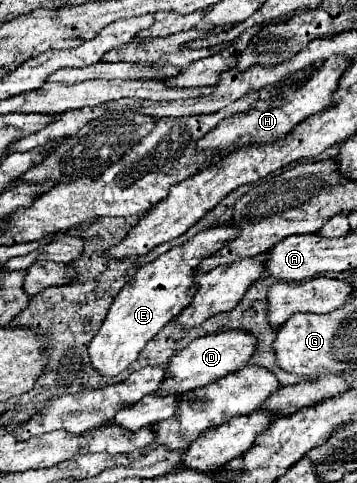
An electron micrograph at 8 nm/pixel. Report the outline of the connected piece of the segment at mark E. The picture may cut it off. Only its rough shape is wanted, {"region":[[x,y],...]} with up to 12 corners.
{"region":[[210,227],[138,273],[88,345],[116,377],[188,305],[200,261],[232,241]]}

